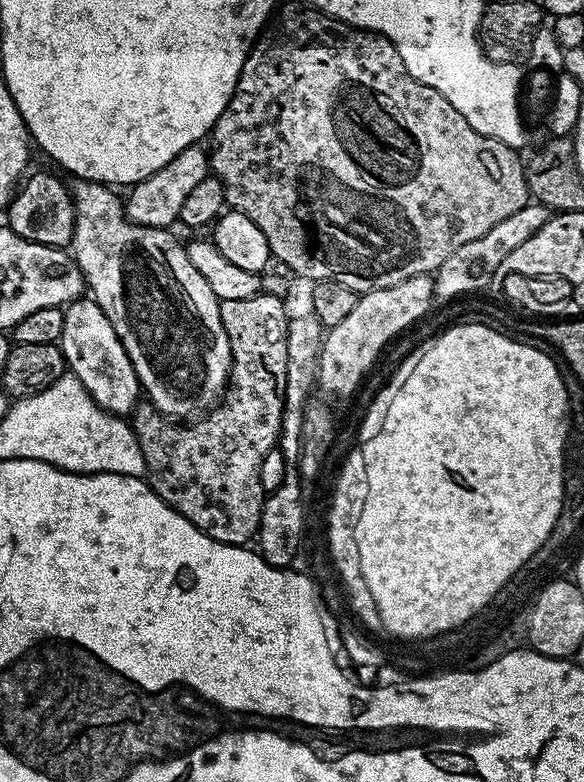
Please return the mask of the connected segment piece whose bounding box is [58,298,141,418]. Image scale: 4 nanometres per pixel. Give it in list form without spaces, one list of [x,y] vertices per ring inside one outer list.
[[[91,298],[73,300],[63,309],[63,313],[64,321],[58,347],[71,375],[79,378],[94,402],[105,412],[117,418],[127,417],[138,403],[136,392],[141,389],[140,381],[136,379],[136,371],[118,334],[114,334],[114,326],[110,326],[110,318],[102,314],[96,301]]]

